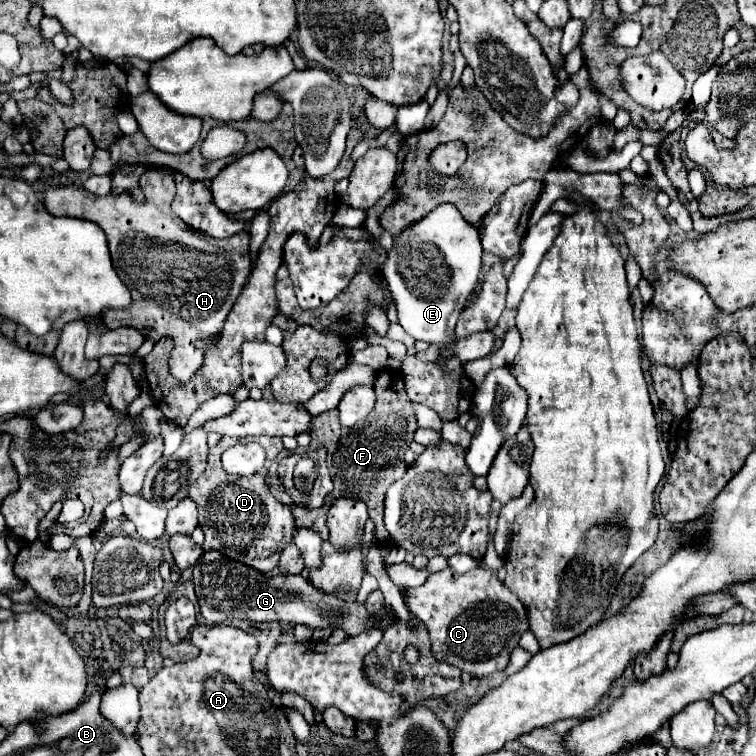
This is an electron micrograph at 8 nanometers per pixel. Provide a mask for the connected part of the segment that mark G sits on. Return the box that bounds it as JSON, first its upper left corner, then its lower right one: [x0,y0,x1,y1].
[194,550,378,636]

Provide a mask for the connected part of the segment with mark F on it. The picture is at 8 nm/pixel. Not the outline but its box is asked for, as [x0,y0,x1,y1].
[290,370,418,542]

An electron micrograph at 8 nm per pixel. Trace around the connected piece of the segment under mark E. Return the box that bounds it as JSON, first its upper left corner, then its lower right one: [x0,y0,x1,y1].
[382,204,482,358]

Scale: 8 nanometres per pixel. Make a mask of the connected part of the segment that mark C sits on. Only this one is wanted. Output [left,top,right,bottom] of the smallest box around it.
[404,566,528,678]

